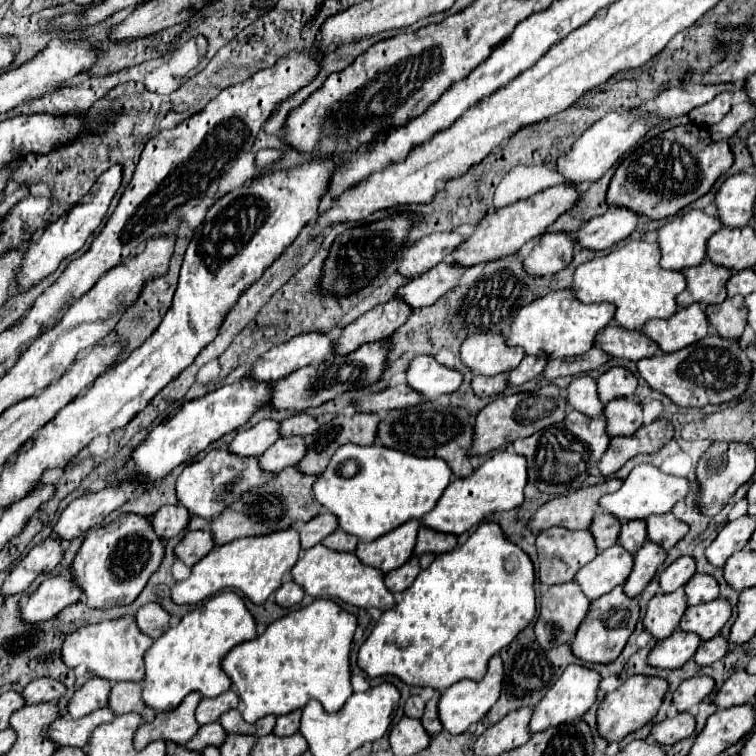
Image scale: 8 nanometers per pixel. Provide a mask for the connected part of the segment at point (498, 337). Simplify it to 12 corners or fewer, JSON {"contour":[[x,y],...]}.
{"contour":[[471,334],[461,360],[495,376],[519,366],[525,352],[503,334]]}

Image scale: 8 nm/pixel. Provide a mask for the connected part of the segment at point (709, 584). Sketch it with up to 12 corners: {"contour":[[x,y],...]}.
{"contour":[[695,574],[685,584],[689,606],[715,600],[719,582]]}

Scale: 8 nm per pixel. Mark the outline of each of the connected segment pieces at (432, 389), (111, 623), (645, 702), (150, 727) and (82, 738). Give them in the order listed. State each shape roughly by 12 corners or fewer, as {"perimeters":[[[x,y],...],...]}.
{"perimeters":[[[417,356],[407,382],[425,400],[455,392],[463,374]],[[133,616],[89,624],[63,642],[69,668],[109,680],[145,678],[153,638]],[[629,676],[597,710],[599,734],[619,742],[651,722],[669,682]],[[191,692],[177,708],[143,722],[135,750],[153,740],[187,744],[199,730],[195,708],[203,696]],[[109,706],[79,720],[57,718],[49,738],[61,746],[83,748],[93,726],[115,718]]]}

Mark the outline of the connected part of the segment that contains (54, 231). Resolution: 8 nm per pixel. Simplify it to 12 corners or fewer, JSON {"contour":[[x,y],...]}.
{"contour":[[121,166],[97,178],[25,254],[17,288],[55,272],[101,224]]}

